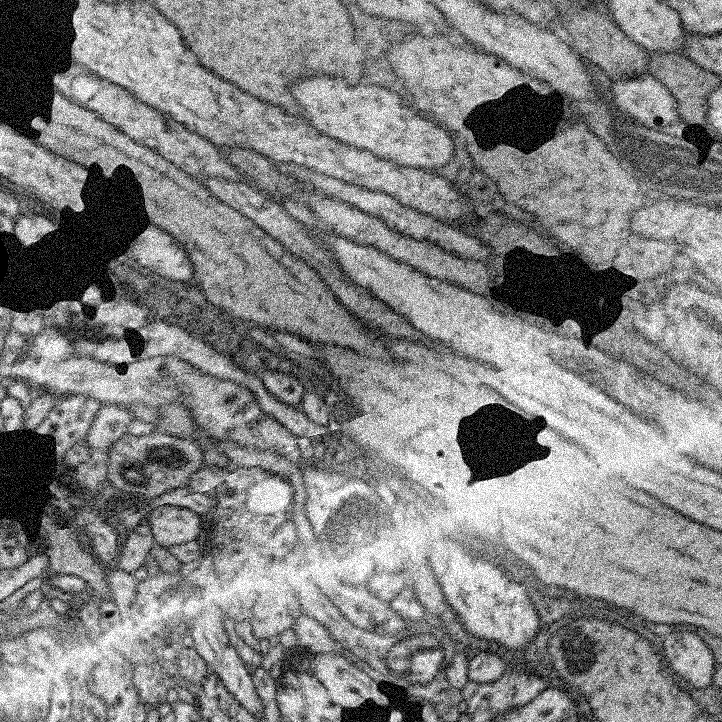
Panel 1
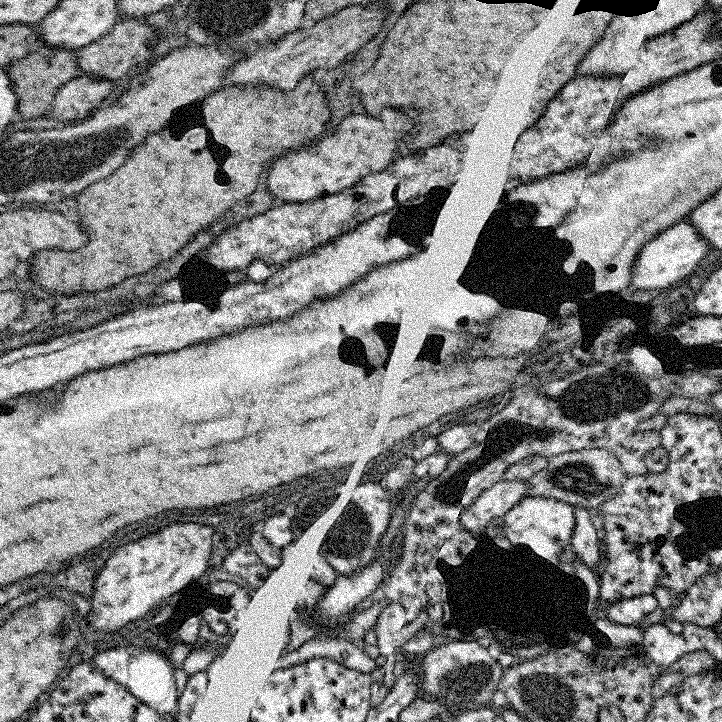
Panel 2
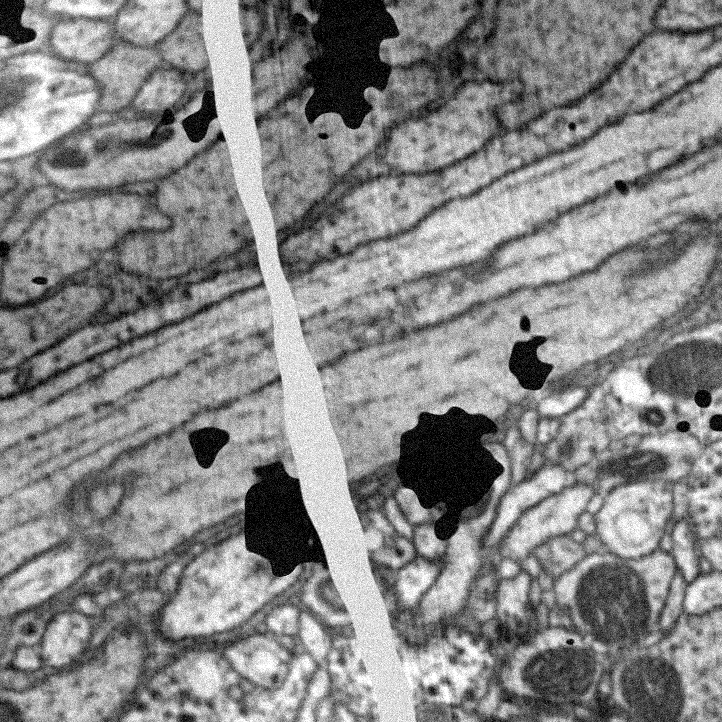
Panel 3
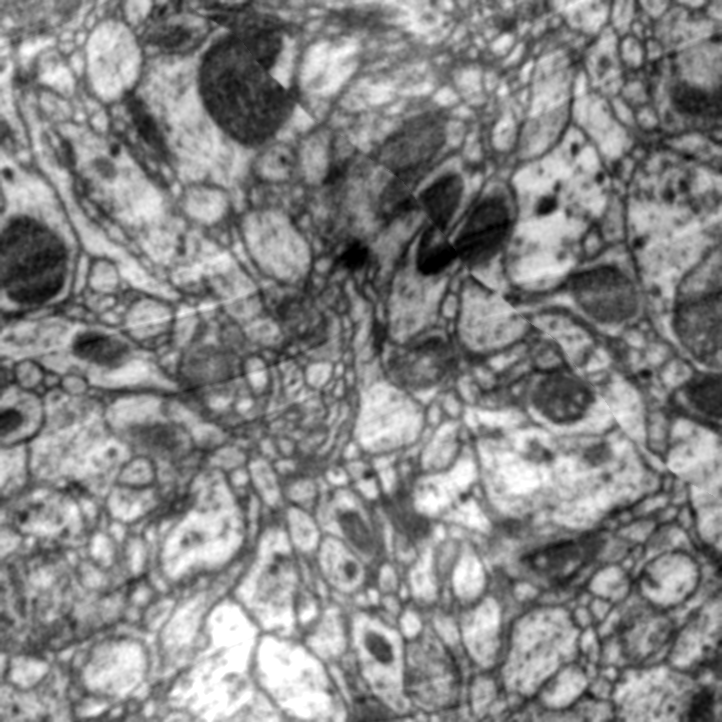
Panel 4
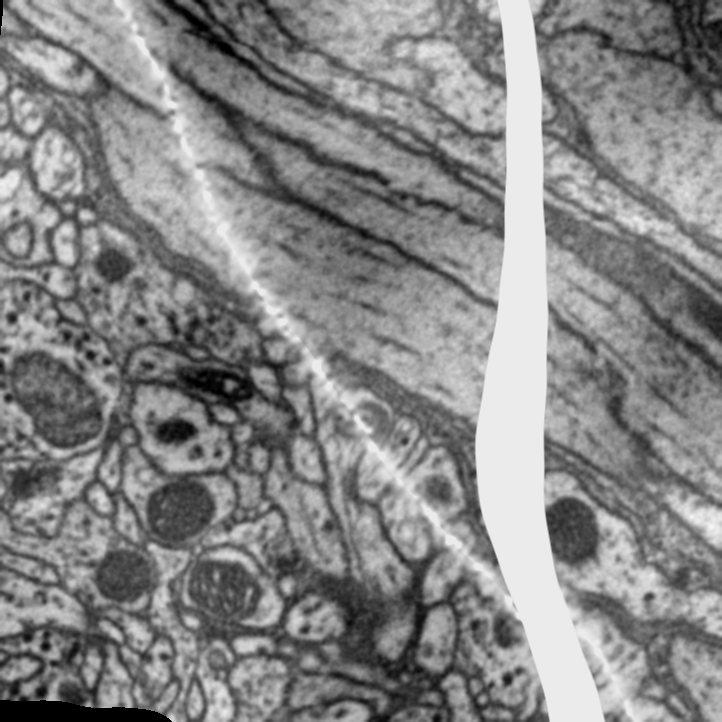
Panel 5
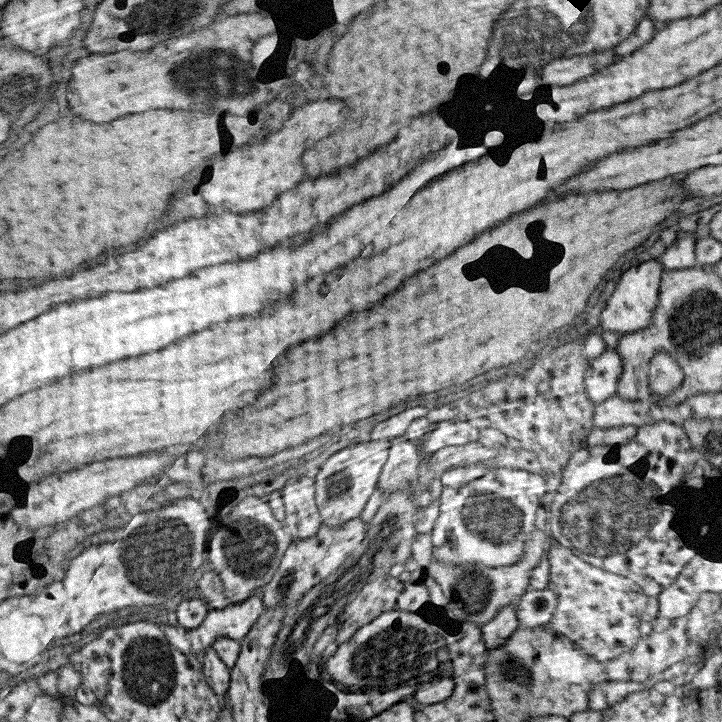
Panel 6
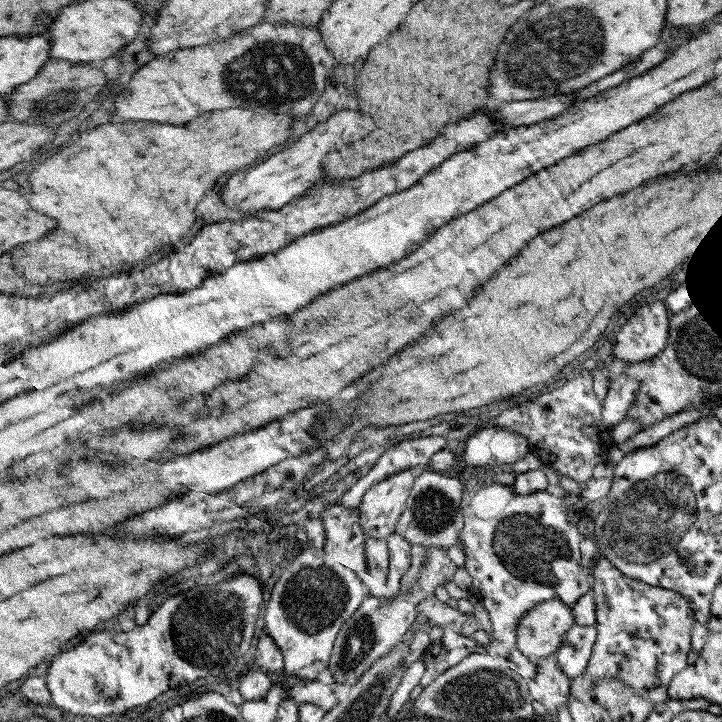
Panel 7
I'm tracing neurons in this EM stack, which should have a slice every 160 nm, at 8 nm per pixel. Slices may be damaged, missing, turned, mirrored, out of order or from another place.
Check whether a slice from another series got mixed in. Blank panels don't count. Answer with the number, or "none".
4

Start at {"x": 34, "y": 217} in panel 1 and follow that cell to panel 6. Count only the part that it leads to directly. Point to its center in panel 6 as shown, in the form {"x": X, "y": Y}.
{"x": 634, "y": 300}

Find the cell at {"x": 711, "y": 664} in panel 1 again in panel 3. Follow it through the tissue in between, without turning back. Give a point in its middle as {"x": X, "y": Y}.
{"x": 65, "y": 634}

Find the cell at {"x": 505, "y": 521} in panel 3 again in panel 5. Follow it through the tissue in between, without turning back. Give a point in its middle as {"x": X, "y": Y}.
{"x": 262, "y": 375}

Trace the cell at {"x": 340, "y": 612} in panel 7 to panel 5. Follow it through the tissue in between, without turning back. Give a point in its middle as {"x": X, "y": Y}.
{"x": 433, "y": 492}

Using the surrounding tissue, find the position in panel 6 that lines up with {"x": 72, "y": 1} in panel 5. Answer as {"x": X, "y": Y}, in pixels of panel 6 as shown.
{"x": 673, "y": 140}

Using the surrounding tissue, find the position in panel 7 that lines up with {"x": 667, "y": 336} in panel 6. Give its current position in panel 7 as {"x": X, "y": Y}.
{"x": 690, "y": 354}

